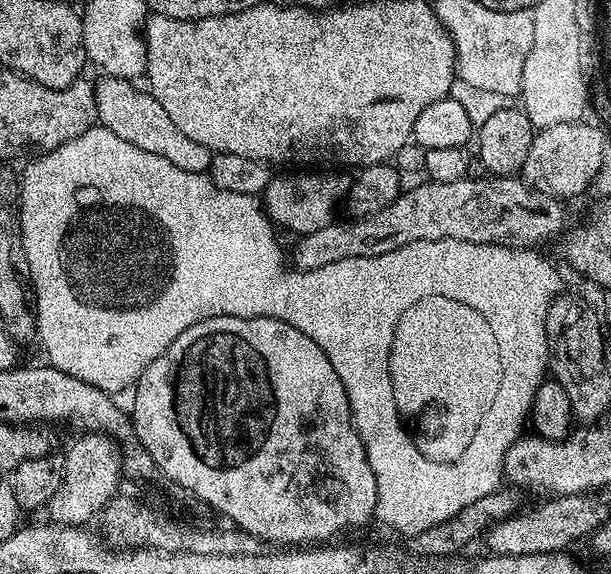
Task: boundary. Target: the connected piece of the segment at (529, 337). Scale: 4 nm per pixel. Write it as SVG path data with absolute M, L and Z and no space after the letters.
M99 125L91 127L86 133L63 143L58 149L35 156L31 162L24 175L22 171L19 176L22 241L26 257L30 261L38 343L44 346L44 351L48 354L47 362L51 366L103 391L127 392L140 380L140 374L144 372L146 365L162 357L162 353L166 353L166 349L170 349L170 345L174 345L174 341L178 341L178 337L182 337L182 333L186 333L190 325L198 325L198 321L223 315L243 319L274 317L306 333L306 337L310 337L310 341L314 341L318 349L322 349L322 353L330 357L330 365L334 365L338 377L342 377L342 385L350 401L352 420L358 429L358 437L362 437L370 469L374 469L375 518L381 519L390 530L397 531L403 537L417 535L422 533L422 529L431 529L442 521L450 521L450 517L462 513L466 505L474 505L478 497L486 497L486 493L494 493L501 486L504 479L504 455L521 438L525 430L523 427L526 427L530 419L534 393L550 371L546 313L561 294L562 288L555 265L546 256L539 255L539 250L482 245L453 239L423 239L385 249L374 257L350 257L334 261L334 265L322 265L322 269L284 271L286 255L280 252L274 224L257 196L218 189L218 185L214 185L207 174L178 169L178 165L170 165L166 157L158 157L158 153L146 153L146 149L138 149L138 145L122 141L122 137L110 133L110 129Z

